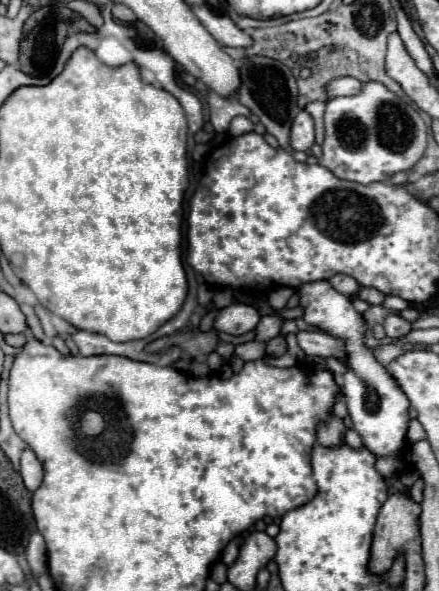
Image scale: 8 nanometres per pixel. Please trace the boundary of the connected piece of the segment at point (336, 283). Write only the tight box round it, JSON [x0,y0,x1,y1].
[327,274,359,296]

